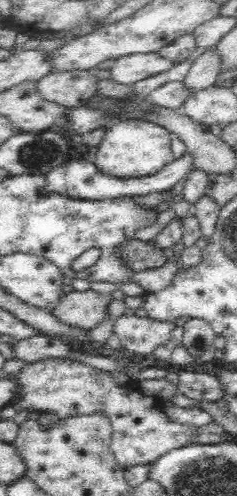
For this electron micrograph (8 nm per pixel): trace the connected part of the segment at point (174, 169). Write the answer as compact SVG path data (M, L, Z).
M186 152L180 159L175 159L172 163L163 167L160 171L141 178L115 178L111 175L103 174L96 168L93 161L72 158L66 163L52 168L45 174L46 186L43 191L66 195L71 198L101 200L114 199L119 197L132 197L133 195L148 195L154 191L170 190L175 183L182 180L190 173L193 167L193 157Z

